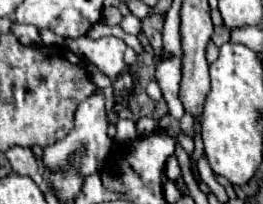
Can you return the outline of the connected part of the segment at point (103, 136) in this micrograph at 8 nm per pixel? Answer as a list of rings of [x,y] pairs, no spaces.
[[[96,89],[88,99],[84,99],[78,109],[76,109],[76,119],[74,119],[74,131],[70,131],[68,137],[64,137],[62,141],[50,145],[44,149],[44,163],[48,169],[56,169],[62,167],[68,159],[70,153],[78,153],[78,149],[82,149],[82,153],[76,157],[76,163],[80,165],[80,173],[82,175],[92,175],[96,173],[104,161],[108,159],[110,151],[112,151],[112,139],[106,133],[108,127],[108,117],[106,117],[106,99],[104,99],[104,91]]]

